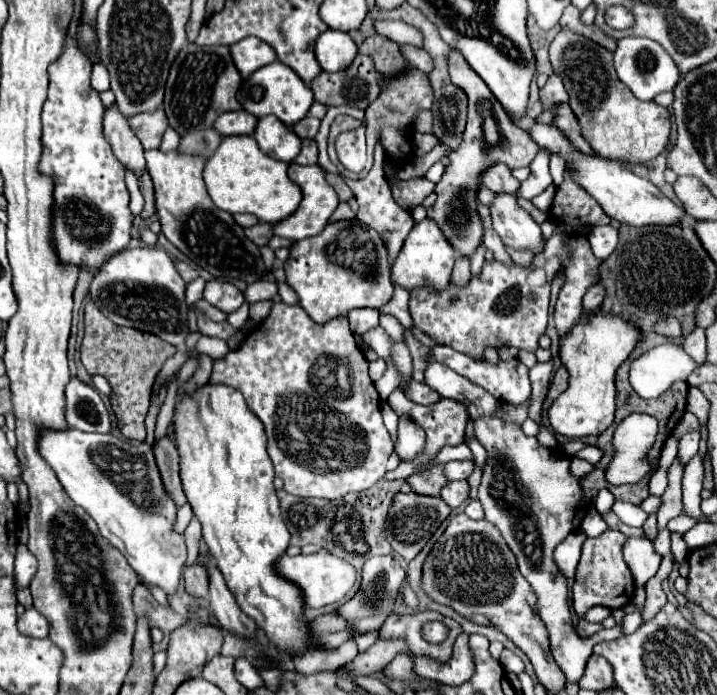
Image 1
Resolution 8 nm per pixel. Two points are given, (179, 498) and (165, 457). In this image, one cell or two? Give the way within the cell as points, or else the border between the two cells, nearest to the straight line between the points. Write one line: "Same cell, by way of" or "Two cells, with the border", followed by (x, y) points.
Same cell, by way of (167, 478)

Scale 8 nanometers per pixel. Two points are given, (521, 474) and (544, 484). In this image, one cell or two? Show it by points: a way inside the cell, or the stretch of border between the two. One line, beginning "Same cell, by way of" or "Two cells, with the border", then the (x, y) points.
Same cell, by way of (531, 485)

